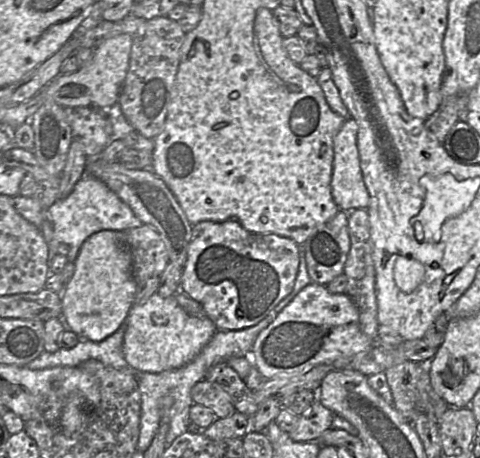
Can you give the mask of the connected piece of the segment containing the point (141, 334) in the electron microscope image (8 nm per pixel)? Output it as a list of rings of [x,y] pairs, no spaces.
[[[158,293],[142,305],[134,304],[125,324],[124,357],[134,369],[148,373],[183,367],[202,351],[218,331],[207,315],[193,317],[177,303],[174,296],[162,297]]]

